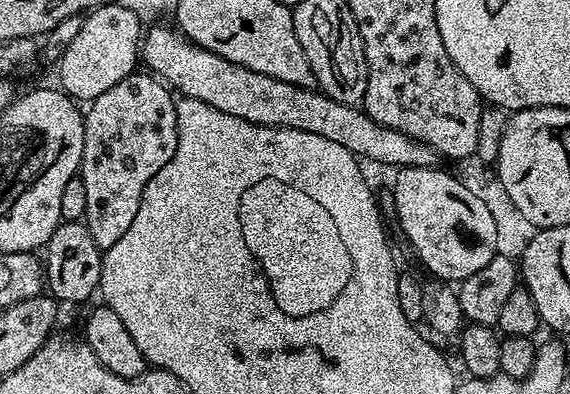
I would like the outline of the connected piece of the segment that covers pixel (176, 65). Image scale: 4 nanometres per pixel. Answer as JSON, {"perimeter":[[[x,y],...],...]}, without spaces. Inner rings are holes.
{"perimeter":[[[175,27],[172,28],[152,28],[143,33],[142,64],[151,75],[163,80],[177,93],[180,91],[181,97],[189,96],[206,102],[208,106],[214,106],[214,110],[234,114],[234,118],[242,118],[246,122],[322,134],[322,138],[330,138],[330,142],[346,146],[346,150],[364,162],[373,160],[376,164],[393,164],[396,170],[437,167],[438,154],[433,148],[374,122],[363,107],[338,102],[316,88],[294,86],[290,82],[270,78],[270,74],[258,74],[246,66],[238,66],[238,62],[230,62],[210,50],[199,48]]]}

